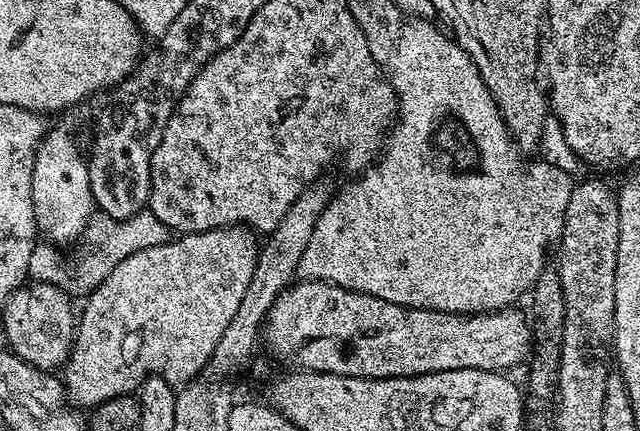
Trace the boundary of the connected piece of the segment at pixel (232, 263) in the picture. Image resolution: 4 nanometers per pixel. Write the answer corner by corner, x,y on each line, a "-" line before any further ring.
231,225
229,228
212,228
209,231
186,233
185,235
168,240
155,247
147,247
145,250
137,251
125,258
123,262
110,271
110,274
90,293
84,301
84,308
79,312
76,323
75,341
71,347
71,353
63,366
61,383
64,387
64,395
68,403
77,408
92,408
109,398
130,395
138,389
140,382
147,376
155,375
165,378
173,386
182,386
196,379
203,371
216,349
217,342
221,340
221,335
225,332
225,327
233,320
245,290
251,285
253,270
258,260
258,243
256,235
250,230
240,225

